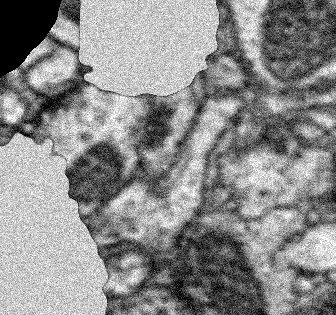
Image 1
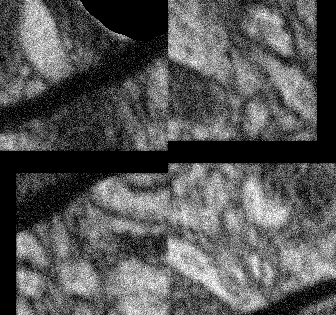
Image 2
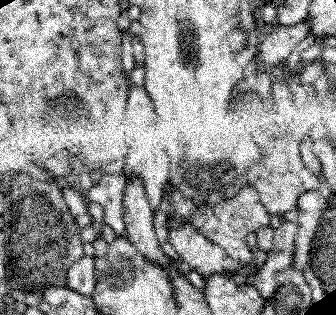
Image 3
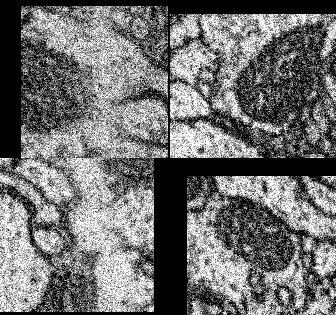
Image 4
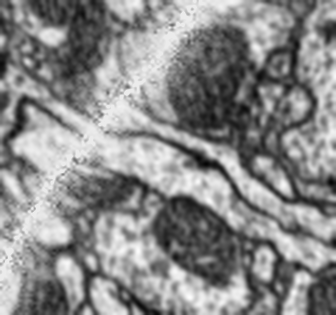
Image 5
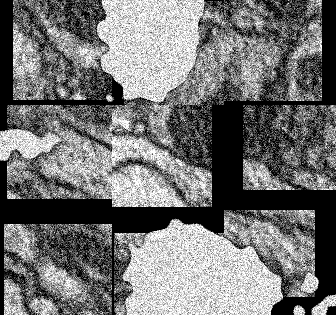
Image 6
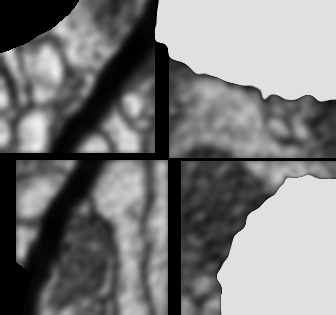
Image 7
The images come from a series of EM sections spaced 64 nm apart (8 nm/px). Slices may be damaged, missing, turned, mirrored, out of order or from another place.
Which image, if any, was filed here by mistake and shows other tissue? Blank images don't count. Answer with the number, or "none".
3

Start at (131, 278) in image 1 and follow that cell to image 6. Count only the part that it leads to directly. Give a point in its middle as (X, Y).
(315, 182)

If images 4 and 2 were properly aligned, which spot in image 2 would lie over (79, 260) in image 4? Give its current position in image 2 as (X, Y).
(61, 303)

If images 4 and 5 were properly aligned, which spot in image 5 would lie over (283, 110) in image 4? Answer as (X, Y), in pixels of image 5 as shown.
(219, 109)

